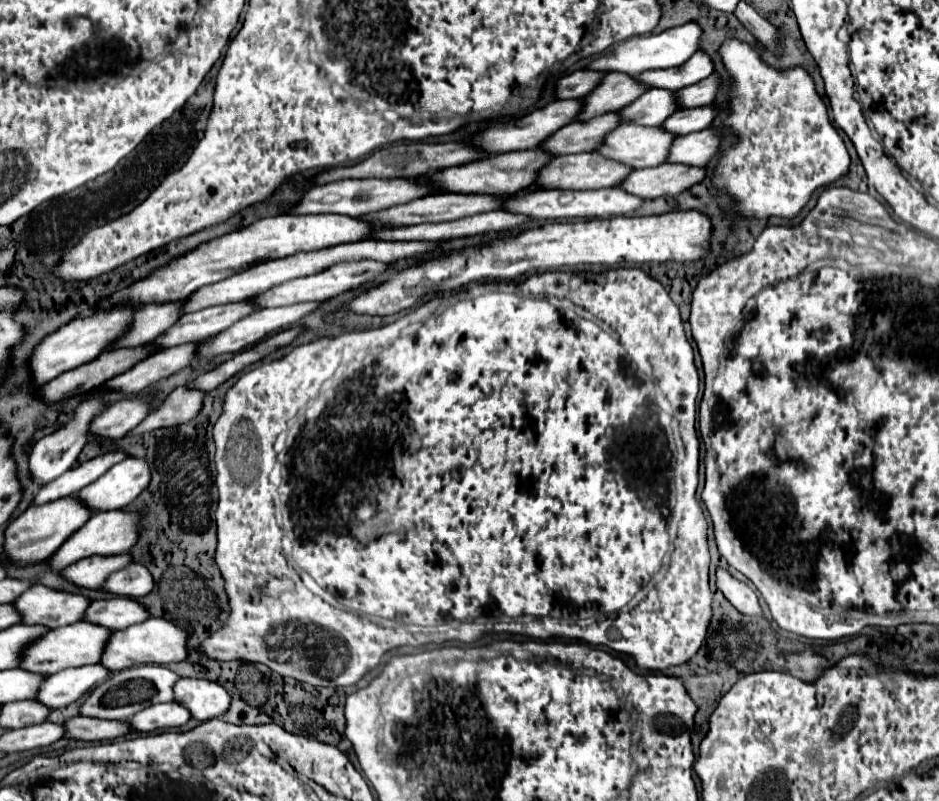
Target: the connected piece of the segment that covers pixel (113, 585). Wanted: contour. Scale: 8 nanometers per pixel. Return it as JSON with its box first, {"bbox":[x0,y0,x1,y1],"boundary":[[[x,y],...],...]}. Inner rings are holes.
{"bbox":[103,563,153,597],"boundary":[[[131,563],[123,571],[113,573],[105,583],[103,589],[113,593],[113,595],[123,595],[123,597],[143,597],[151,593],[153,589],[153,577],[151,571],[145,565]]]}

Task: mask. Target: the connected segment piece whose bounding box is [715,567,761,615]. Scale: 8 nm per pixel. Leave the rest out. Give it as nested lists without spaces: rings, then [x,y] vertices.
[[[717,567],[715,571],[717,575],[717,589],[745,615],[761,615],[761,607],[757,603],[757,595],[753,593],[753,589],[749,589],[749,585],[745,585],[743,581],[735,579],[729,571],[725,571],[723,567]]]

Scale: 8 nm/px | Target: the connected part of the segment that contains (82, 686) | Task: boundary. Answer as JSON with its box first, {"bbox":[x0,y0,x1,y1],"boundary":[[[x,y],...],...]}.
{"bbox":[37,663,111,709],"boundary":[[[101,663],[63,669],[63,671],[51,675],[47,681],[43,681],[37,701],[45,703],[51,709],[65,707],[69,703],[79,701],[85,693],[89,693],[93,687],[97,687],[101,681],[105,681],[109,675],[111,675],[111,671],[107,667],[103,667]]]}

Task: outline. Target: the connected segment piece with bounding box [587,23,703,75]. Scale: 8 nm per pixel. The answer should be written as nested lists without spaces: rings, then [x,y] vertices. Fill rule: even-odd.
[[[685,23],[685,25],[679,25],[679,27],[667,29],[663,33],[657,33],[657,35],[631,37],[627,41],[617,43],[607,55],[589,63],[587,69],[607,69],[607,71],[621,71],[621,73],[637,75],[637,73],[643,73],[643,71],[677,67],[677,65],[683,65],[683,61],[687,61],[699,49],[701,35],[703,35],[703,29],[697,23]]]

